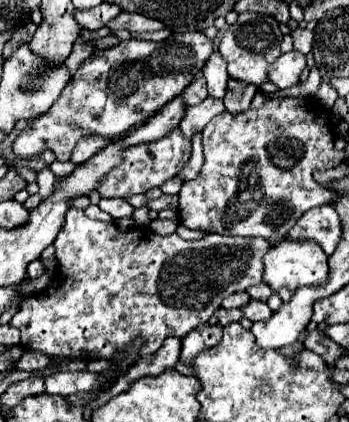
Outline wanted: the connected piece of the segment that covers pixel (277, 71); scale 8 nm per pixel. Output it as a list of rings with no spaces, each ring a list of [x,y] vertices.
[[[300,51],[284,53],[272,65],[272,73],[268,73],[268,81],[278,89],[288,89],[300,81],[300,73],[306,69],[306,55]]]

